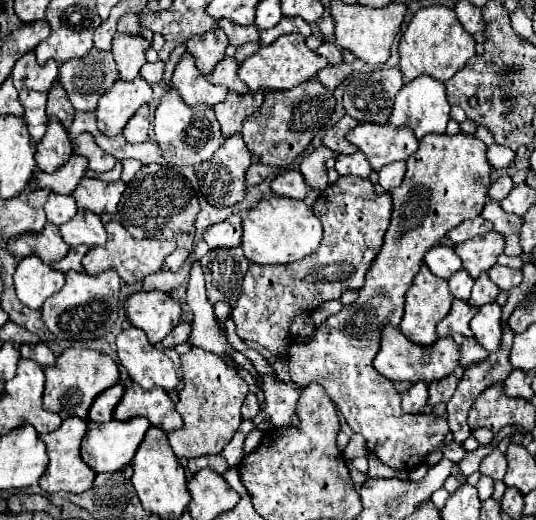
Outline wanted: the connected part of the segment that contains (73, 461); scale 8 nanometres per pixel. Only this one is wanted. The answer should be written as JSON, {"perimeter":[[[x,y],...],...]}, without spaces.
{"perimeter":[[[74,416],[74,418],[66,418],[58,430],[54,430],[50,434],[40,434],[42,442],[46,442],[48,456],[50,456],[50,464],[44,472],[44,476],[40,478],[40,488],[44,492],[52,494],[52,492],[64,490],[64,492],[82,494],[92,486],[92,482],[96,478],[96,472],[90,470],[90,466],[86,466],[80,458],[80,440],[86,434],[86,428],[88,428],[86,422],[80,420],[78,416]]]}

